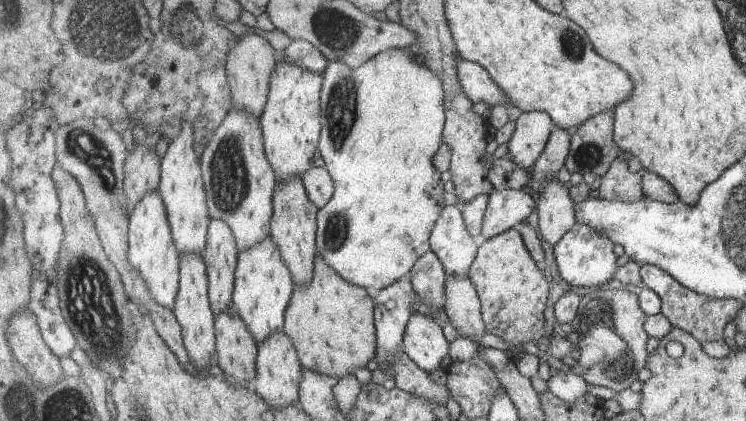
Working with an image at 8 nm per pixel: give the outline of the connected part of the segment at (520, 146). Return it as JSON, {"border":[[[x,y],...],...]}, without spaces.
{"border":[[[543,111],[518,113],[516,119],[515,131],[508,142],[509,154],[519,166],[531,170],[543,154],[556,124]]]}

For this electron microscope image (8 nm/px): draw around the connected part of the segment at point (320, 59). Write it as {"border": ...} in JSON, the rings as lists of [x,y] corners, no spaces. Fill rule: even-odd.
{"border":[[[294,39],[292,43],[279,54],[279,61],[286,61],[295,66],[303,66],[307,70],[323,75],[328,68],[328,58],[309,40]]]}

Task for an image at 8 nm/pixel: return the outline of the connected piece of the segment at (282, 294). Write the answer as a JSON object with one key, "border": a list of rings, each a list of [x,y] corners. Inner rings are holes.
{"border":[[[269,234],[263,242],[251,246],[249,250],[239,251],[238,257],[233,301],[258,344],[284,330],[286,310],[297,286],[294,284],[289,267],[283,260],[281,248],[273,240],[272,234]]]}

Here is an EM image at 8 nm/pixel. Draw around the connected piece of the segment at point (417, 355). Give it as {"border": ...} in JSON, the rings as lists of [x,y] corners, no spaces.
{"border":[[[413,313],[407,324],[403,348],[423,370],[437,370],[449,355],[450,342],[441,327],[436,318],[418,313]]]}

